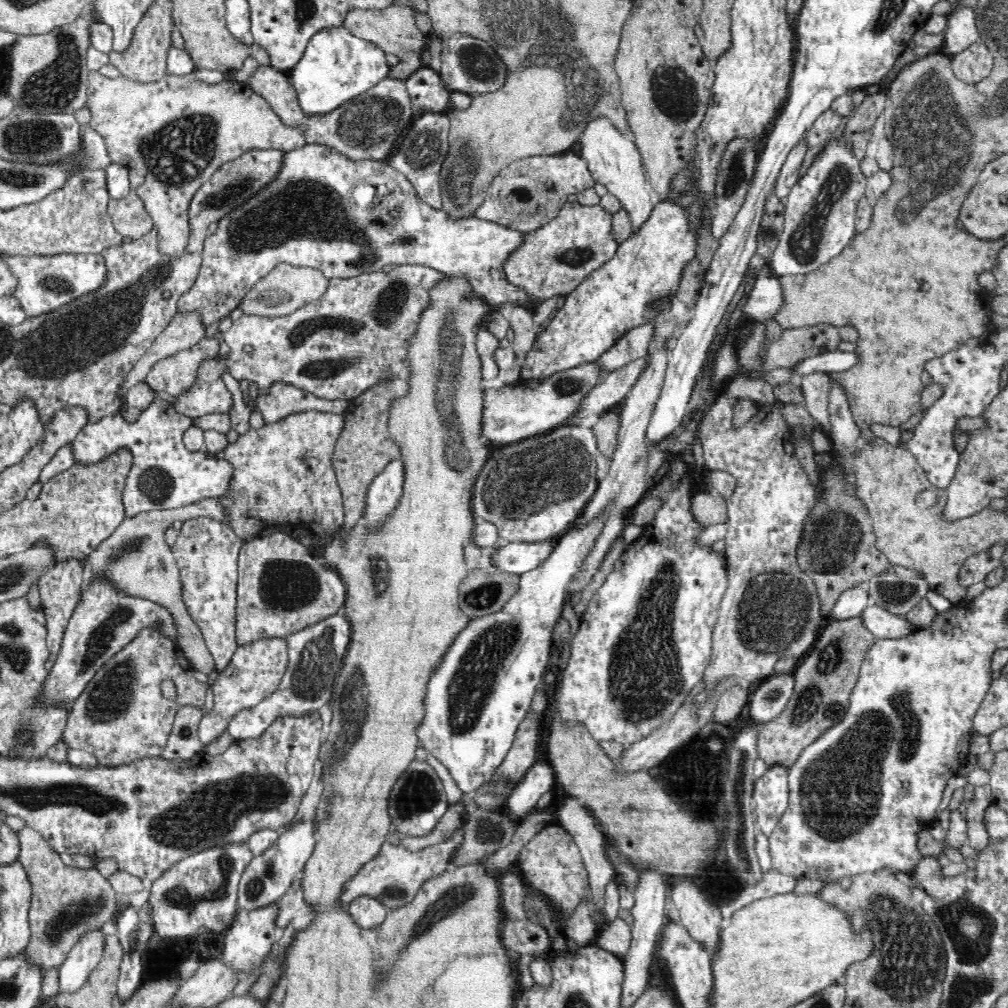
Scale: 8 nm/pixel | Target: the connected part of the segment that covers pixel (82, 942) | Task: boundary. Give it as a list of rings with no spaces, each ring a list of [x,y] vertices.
[[[110,925],[102,926],[100,929],[82,935],[66,960],[60,964],[58,967],[59,996],[78,990],[86,982],[95,964],[99,962],[104,948],[103,934],[109,927]]]

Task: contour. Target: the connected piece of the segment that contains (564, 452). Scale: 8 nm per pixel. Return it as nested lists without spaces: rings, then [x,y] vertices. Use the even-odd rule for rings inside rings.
[[[578,423],[558,426],[546,431],[546,436],[530,436],[495,451],[490,460],[494,462],[490,474],[484,478],[482,502],[474,502],[473,516],[476,522],[486,520],[496,526],[498,534],[508,543],[540,542],[560,538],[570,531],[581,512],[590,502],[598,488],[596,457],[597,438],[592,428]]]

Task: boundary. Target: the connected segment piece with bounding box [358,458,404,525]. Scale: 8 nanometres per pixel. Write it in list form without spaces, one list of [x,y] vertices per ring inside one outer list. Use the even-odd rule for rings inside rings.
[[[394,458],[381,474],[372,479],[366,493],[364,515],[358,523],[362,521],[368,521],[372,525],[381,523],[397,501],[403,476],[403,462],[400,458]]]

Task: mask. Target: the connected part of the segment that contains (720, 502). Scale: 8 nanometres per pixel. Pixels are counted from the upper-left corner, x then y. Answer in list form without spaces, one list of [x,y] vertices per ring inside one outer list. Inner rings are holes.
[[[707,490],[692,496],[690,510],[696,522],[704,526],[727,522],[727,501]]]

